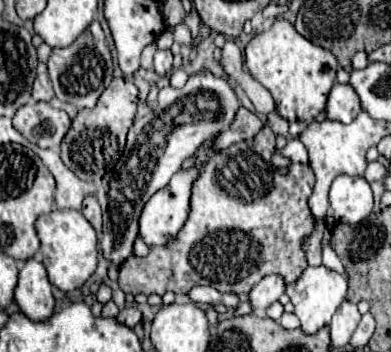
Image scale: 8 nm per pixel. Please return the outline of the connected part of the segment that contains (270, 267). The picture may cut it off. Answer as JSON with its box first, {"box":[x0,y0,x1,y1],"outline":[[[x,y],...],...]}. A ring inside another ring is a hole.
{"box":[119,125,315,297],"outline":[[[265,125],[255,137],[253,141],[239,141],[239,143],[233,143],[231,147],[215,153],[199,171],[197,179],[193,181],[193,191],[191,191],[191,209],[189,209],[189,217],[185,221],[185,225],[181,227],[179,235],[175,239],[171,239],[167,245],[163,247],[151,247],[149,255],[147,257],[129,257],[121,267],[119,267],[119,287],[125,291],[125,293],[145,293],[145,295],[151,295],[151,293],[157,293],[157,295],[163,295],[165,291],[173,291],[177,297],[185,297],[195,285],[209,285],[209,287],[215,287],[217,291],[221,293],[249,293],[265,275],[271,275],[271,273],[277,273],[281,277],[285,277],[285,283],[293,283],[301,271],[307,267],[307,261],[305,261],[305,253],[301,253],[301,241],[303,237],[307,237],[311,231],[313,231],[313,215],[307,207],[307,199],[313,191],[313,183],[315,183],[315,175],[313,175],[313,181],[279,181],[279,175],[275,171],[275,167],[271,165],[271,155],[275,153],[275,135],[273,131]]]}

